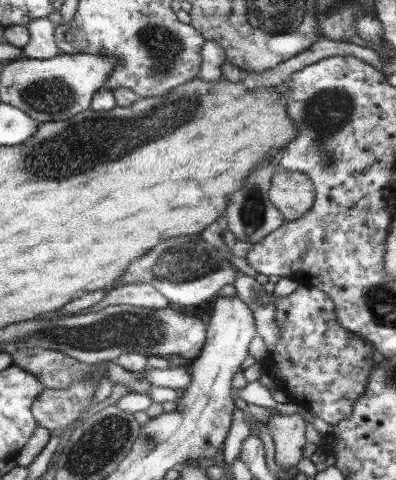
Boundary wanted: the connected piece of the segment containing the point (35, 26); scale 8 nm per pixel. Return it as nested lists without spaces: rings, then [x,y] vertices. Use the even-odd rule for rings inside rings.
[[[47,17],[31,20],[28,23],[29,41],[22,50],[27,58],[53,59],[59,55],[59,46],[56,42],[56,29],[51,19]]]

